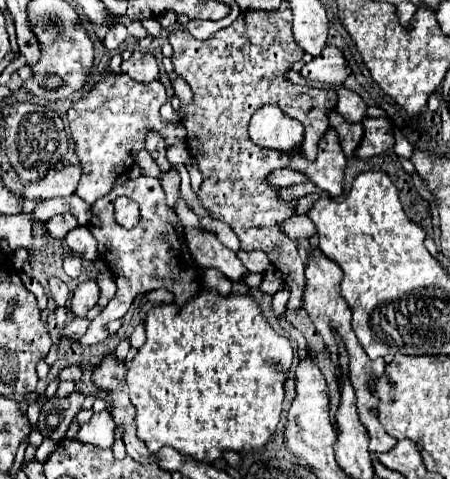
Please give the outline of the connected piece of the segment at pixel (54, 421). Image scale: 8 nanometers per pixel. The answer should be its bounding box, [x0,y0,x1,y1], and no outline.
[37,391,85,443]

